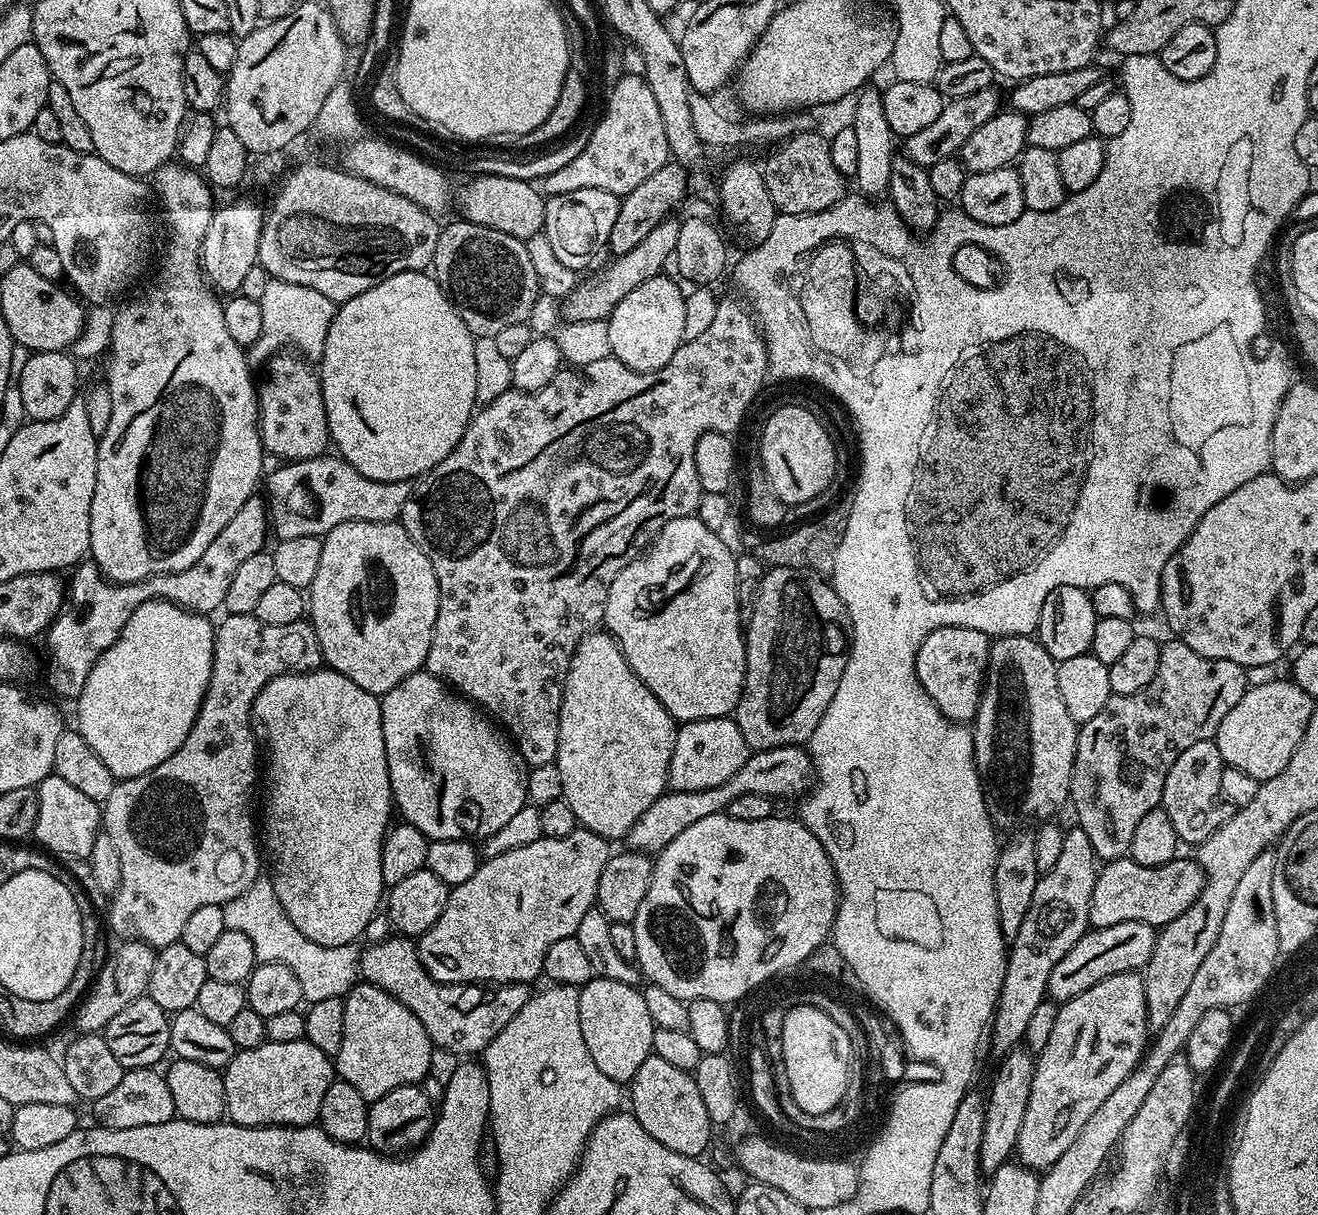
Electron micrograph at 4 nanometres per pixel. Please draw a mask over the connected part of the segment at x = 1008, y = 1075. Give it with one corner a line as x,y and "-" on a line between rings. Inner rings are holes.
1027,1047
1010,1049
999,1061
992,1085
986,1088
984,1101
984,1125
982,1126
982,1150
980,1151
980,1171
991,1174
1013,1159
1018,1142
1018,1130
1022,1130
1022,1118
1026,1118
1026,1102
1030,1102
1032,1089
1033,1053

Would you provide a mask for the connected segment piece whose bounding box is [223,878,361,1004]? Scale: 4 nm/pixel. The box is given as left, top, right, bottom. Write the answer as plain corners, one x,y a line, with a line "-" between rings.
257,878
245,892
238,894
238,898
223,905
223,910
225,929
246,934
259,963
278,962
294,970
308,1004
322,1002
325,998
343,998
357,983
361,949
356,944
318,946
318,942
310,942
310,938
286,918
286,910
282,910
282,902
278,902
278,894
274,894
271,879

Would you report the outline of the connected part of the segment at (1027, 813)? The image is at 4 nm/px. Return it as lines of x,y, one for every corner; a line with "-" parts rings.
998,636
988,652
988,671
984,691
971,725
974,758
980,782
984,786
984,801
997,829
1015,829
1023,820
1035,816
1048,818
1060,803
1069,799
1070,778
1074,770
1078,725
1070,718
1062,694
1058,694
1057,661
1032,636

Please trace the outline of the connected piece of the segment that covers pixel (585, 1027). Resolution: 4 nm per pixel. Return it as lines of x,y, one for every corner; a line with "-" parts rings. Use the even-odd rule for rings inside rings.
599,978
589,980
580,988
578,1018
582,1022
582,1039
586,1041
586,1050
590,1050
590,1058
594,1058
598,1070
602,1070
606,1078
615,1080
621,1086
627,1085
634,1074
638,1074
638,1066
642,1066
642,1062
653,1055
652,1043
657,1027
650,1018
650,1010
646,1010
644,994
639,987

